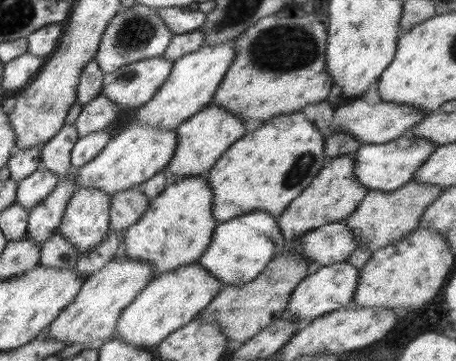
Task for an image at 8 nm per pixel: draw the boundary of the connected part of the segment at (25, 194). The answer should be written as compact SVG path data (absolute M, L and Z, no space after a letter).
M41 161L33 174L18 182L16 202L23 209L35 209L39 202L50 195L60 179L54 172L47 170Z

